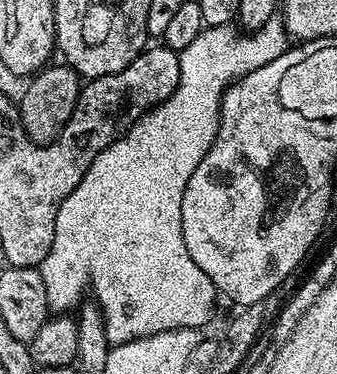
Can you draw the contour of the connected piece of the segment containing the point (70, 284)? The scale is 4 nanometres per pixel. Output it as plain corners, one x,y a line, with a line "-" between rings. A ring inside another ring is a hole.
273,16
260,28
249,32
239,32
233,25
206,26
200,32
200,36
196,36
196,40
192,40
192,44
188,44
188,48
180,51
178,56
180,80
177,88
172,92
172,96
168,96
168,100
164,100
153,110
147,110
125,134
119,136
108,148
104,148
104,152
100,152
100,156
96,156
96,160
92,160
92,168
88,168
88,172
84,172
84,180
80,180
80,184
76,184
76,188
72,188
72,192
63,200
56,212
56,236
52,240
52,248
48,248
48,256
44,256
42,265
37,267
44,280
44,292
48,295
51,311
70,312
70,309
73,311
87,297
86,289
91,286
94,289
93,301
97,302
102,309
107,340
115,346
140,337
152,336
154,333
202,328
202,325
213,316
216,291
212,280
208,280
208,276
204,276
204,271
196,265
196,260
192,260
192,256
188,256
188,248
184,248
184,232
180,220
180,204
184,200
184,188
188,184
192,172
196,172
196,164
200,164
200,160
204,160
208,148
212,148
214,137
218,131
218,113
222,107
222,94
226,91
226,87
237,78
243,78
248,72
276,60
276,56
283,54
287,48
286,26
281,17

